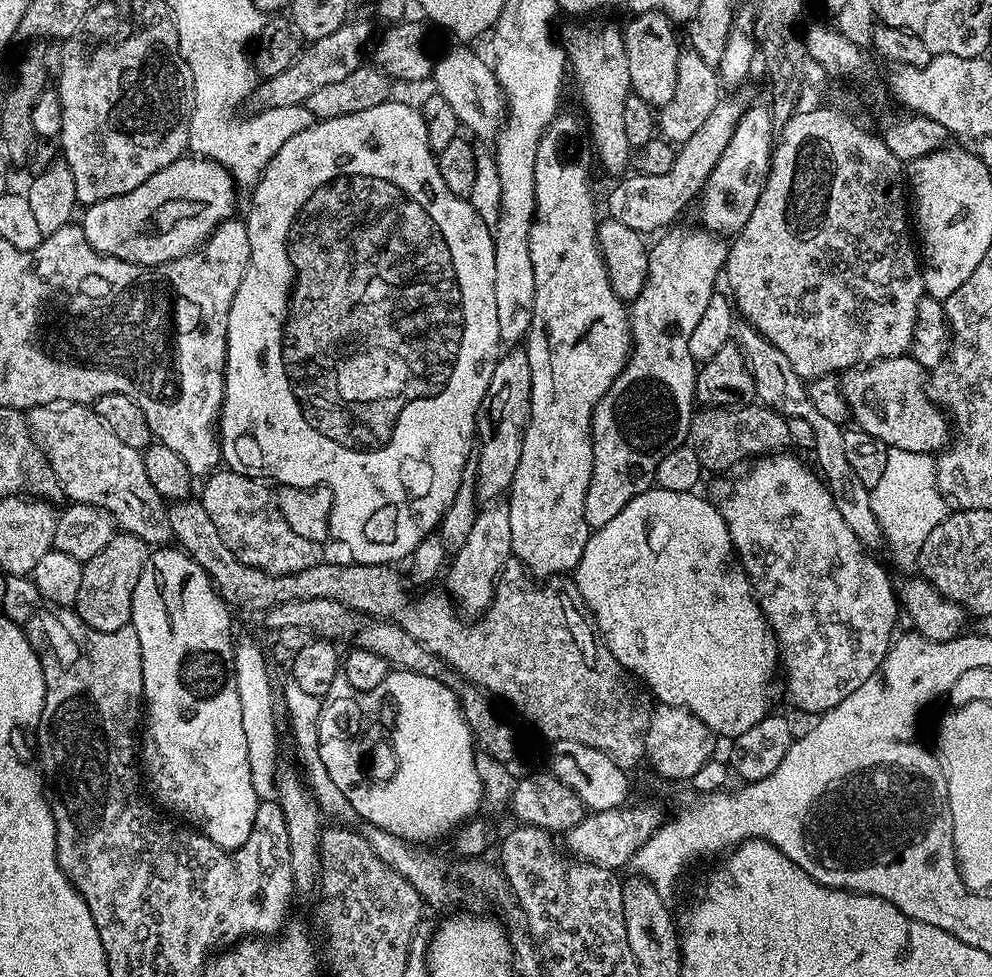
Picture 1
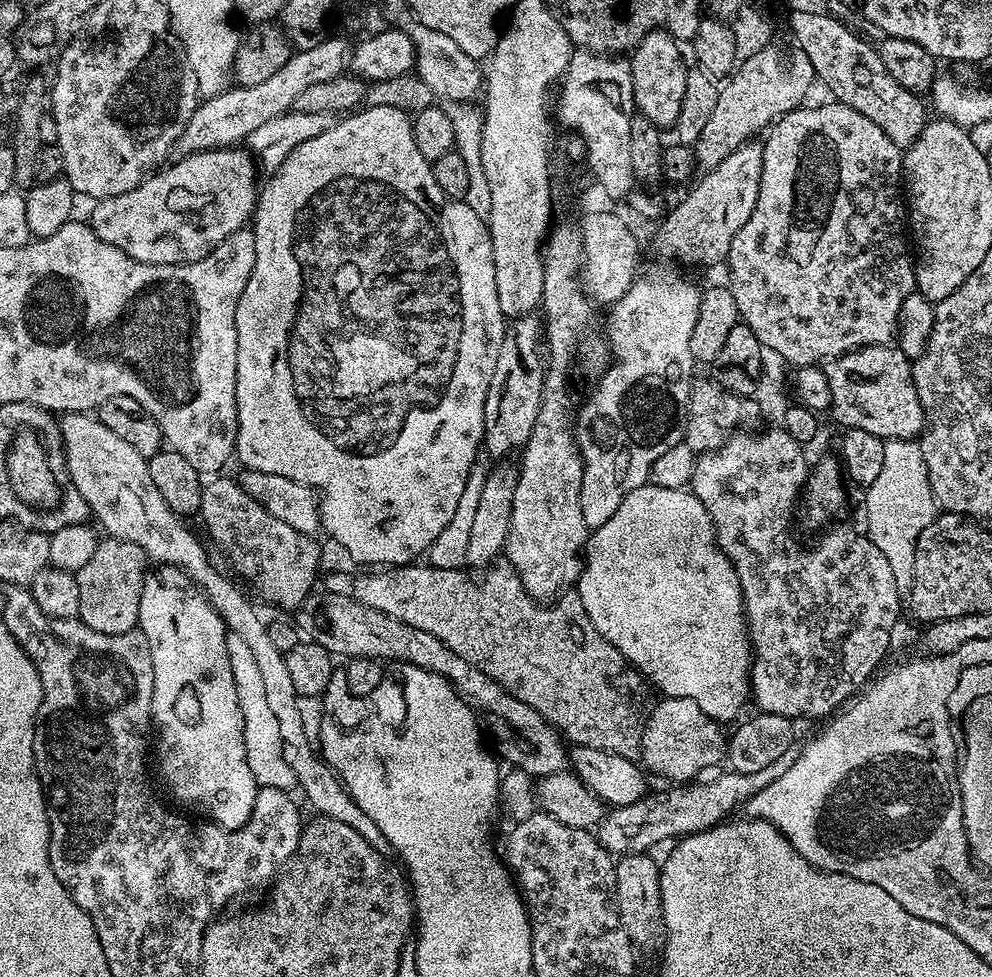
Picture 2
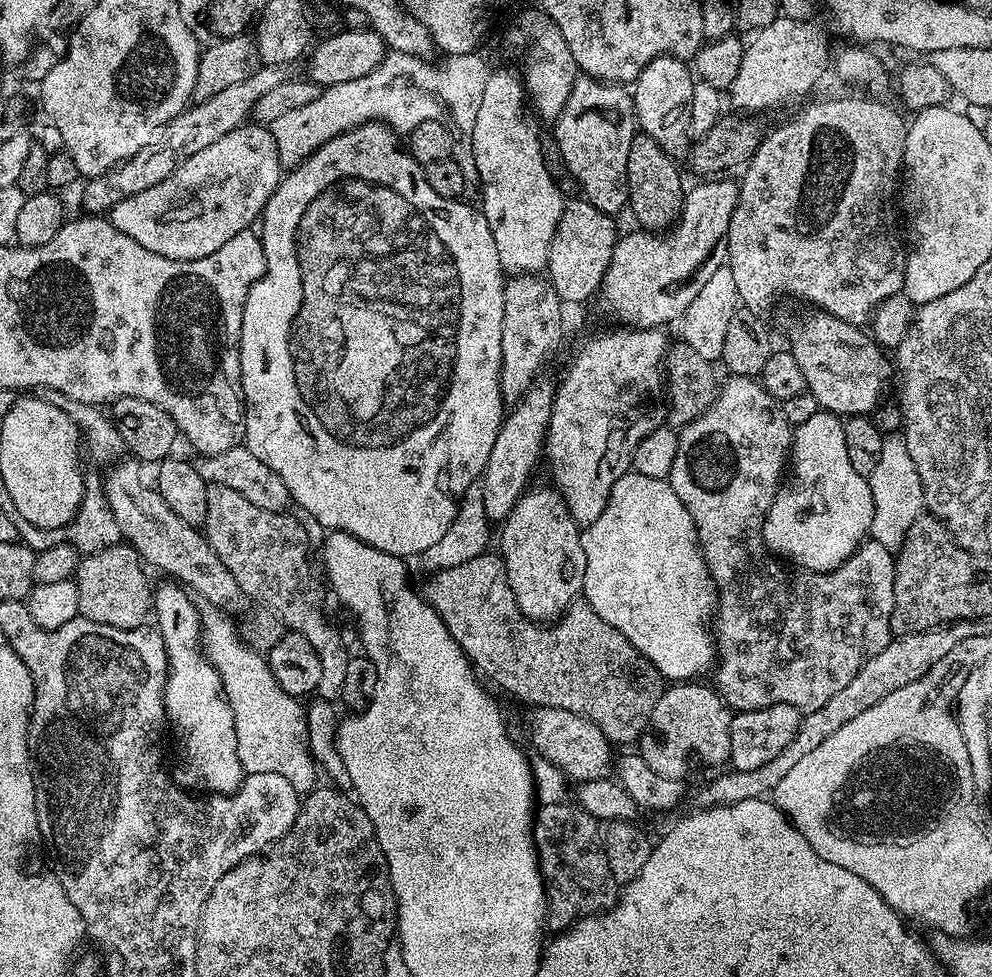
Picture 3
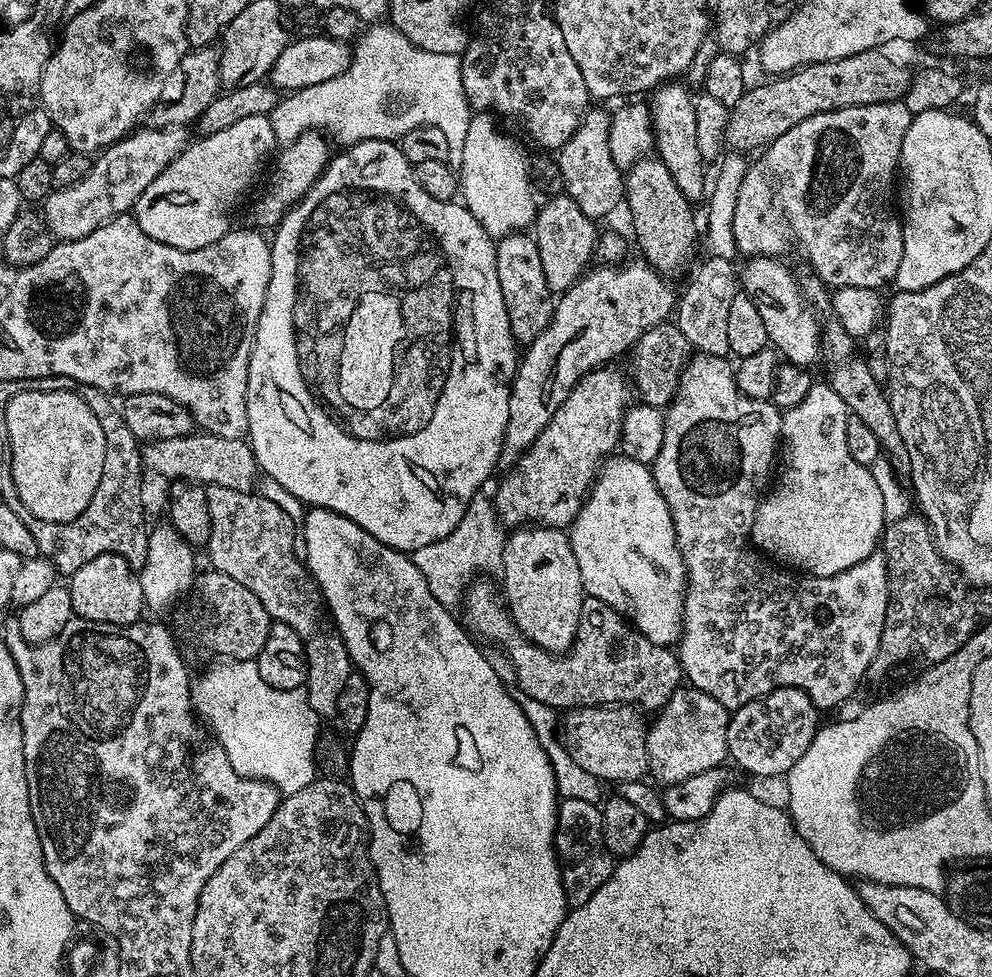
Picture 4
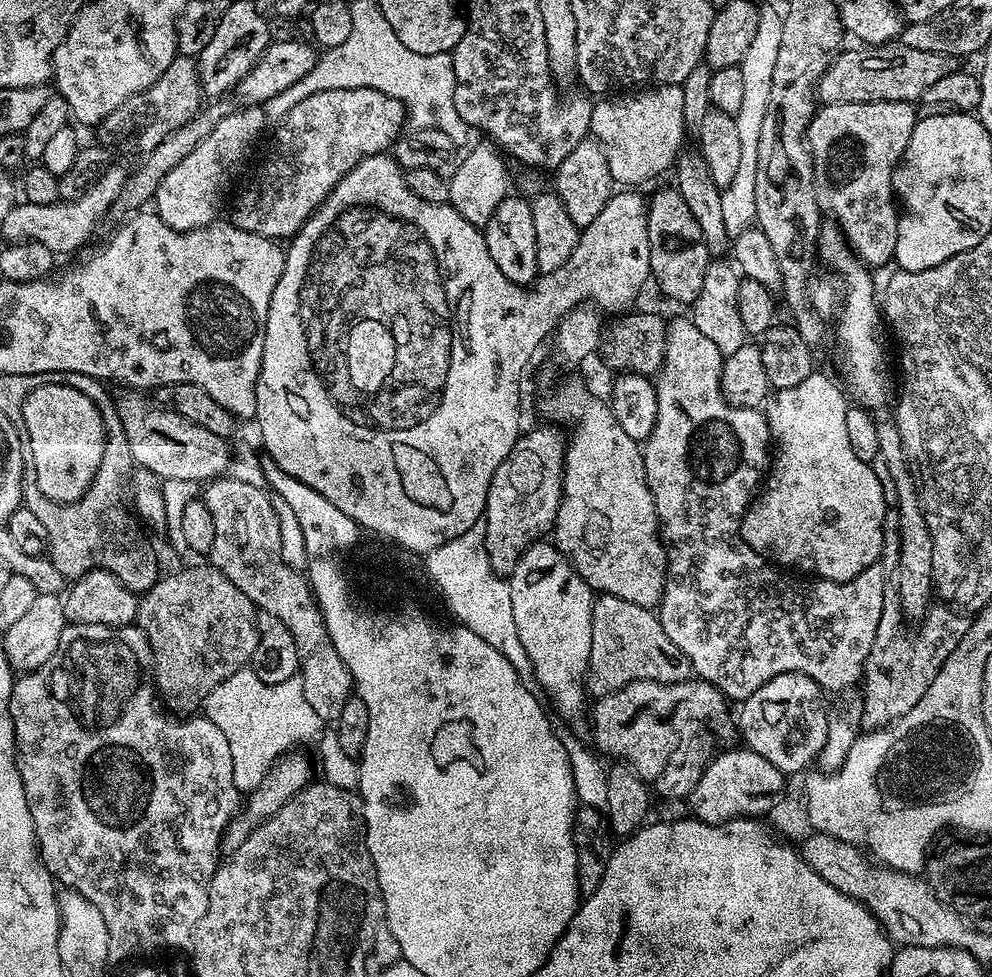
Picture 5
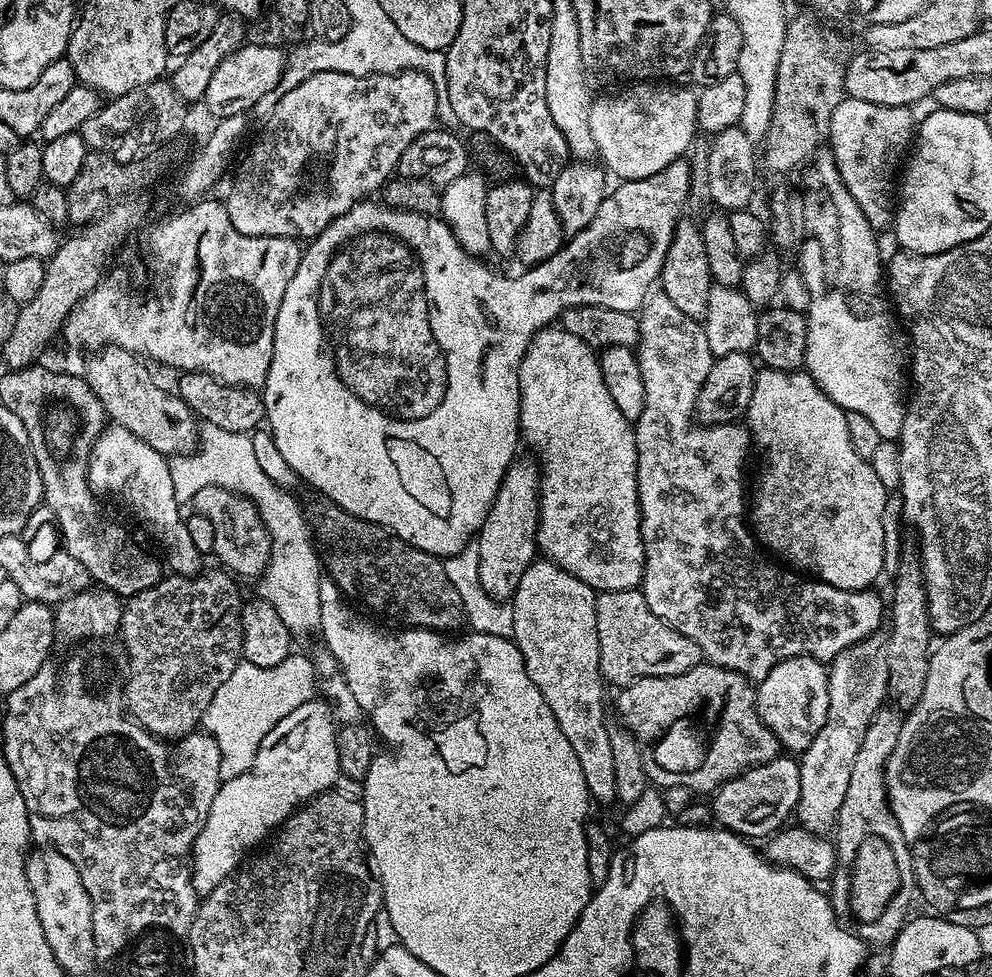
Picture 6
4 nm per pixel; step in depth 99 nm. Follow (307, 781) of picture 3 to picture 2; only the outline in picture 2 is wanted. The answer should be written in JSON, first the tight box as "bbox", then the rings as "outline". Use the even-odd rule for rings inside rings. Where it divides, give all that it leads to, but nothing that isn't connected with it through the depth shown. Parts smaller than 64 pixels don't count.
{"bbox":[226,632,297,793],"outline":[[[228,632],[226,654],[230,658],[230,670],[234,672],[234,686],[238,690],[238,706],[242,710],[246,762],[250,762],[250,770],[260,788],[277,788],[291,793],[297,787],[297,781],[293,770],[286,766],[286,758],[282,758],[282,738],[278,735],[278,722],[268,705],[262,674],[254,662],[254,654],[250,646],[246,646],[246,641],[233,632]]]}

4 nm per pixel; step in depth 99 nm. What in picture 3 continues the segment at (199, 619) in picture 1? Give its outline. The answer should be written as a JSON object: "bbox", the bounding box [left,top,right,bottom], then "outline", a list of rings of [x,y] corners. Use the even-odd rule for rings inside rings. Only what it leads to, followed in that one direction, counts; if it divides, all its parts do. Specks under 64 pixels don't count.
{"bbox":[154,603,245,794],"outline":[[[195,603],[160,604],[154,608],[155,627],[166,646],[168,659],[168,677],[164,687],[164,715],[167,723],[176,731],[180,744],[184,747],[184,764],[188,769],[184,772],[183,783],[193,789],[203,789],[208,794],[227,794],[235,792],[245,778],[245,770],[238,762],[238,734],[234,730],[234,714],[230,710],[228,700],[224,697],[224,687],[218,678],[218,670],[210,666],[200,650],[200,615]]]}

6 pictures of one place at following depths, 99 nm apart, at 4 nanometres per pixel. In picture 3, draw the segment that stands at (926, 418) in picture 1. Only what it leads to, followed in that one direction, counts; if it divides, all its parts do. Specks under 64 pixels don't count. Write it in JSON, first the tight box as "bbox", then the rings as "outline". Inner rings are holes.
{"bbox":[788,310,894,418],"outline":[[[808,310],[801,320],[792,324],[788,332],[788,344],[798,362],[798,370],[802,370],[804,387],[812,393],[817,405],[823,411],[833,412],[835,416],[847,418],[849,416],[868,416],[884,400],[888,392],[888,383],[894,380],[894,364],[889,353],[881,348],[863,327],[847,324],[844,320],[834,318],[829,312]]]}

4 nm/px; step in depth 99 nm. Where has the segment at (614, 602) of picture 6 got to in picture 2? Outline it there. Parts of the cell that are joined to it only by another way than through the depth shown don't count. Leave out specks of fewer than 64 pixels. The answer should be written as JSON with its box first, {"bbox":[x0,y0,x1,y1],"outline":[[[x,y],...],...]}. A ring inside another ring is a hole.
{"bbox":[350,558,650,760],"outline":[[[506,558],[497,559],[491,567],[481,571],[477,575],[480,576],[477,580],[472,576],[467,576],[467,571],[464,568],[434,568],[425,566],[423,563],[421,564],[420,562],[413,562],[400,567],[384,566],[379,570],[369,571],[372,572],[369,576],[356,576],[352,580],[350,595],[355,600],[361,600],[367,608],[373,608],[382,614],[398,618],[418,630],[426,630],[430,634],[434,634],[434,638],[438,638],[438,642],[450,646],[450,650],[454,650],[454,654],[466,658],[466,662],[470,666],[482,670],[482,674],[494,678],[494,682],[498,682],[498,686],[502,686],[510,695],[518,698],[518,702],[526,702],[526,706],[538,710],[538,714],[542,714],[542,718],[546,718],[546,722],[553,724],[557,732],[564,737],[569,745],[582,748],[597,748],[603,752],[618,754],[627,760],[636,760],[639,757],[644,724],[648,720],[648,713],[650,711],[650,703],[648,704],[649,685],[646,683],[644,677],[629,664],[625,656],[609,640],[602,638],[602,634],[598,634],[598,630],[594,630],[594,626],[582,606],[582,598],[580,597],[579,591],[565,590],[549,604],[535,600],[522,586],[522,582],[518,578],[514,566]]]}

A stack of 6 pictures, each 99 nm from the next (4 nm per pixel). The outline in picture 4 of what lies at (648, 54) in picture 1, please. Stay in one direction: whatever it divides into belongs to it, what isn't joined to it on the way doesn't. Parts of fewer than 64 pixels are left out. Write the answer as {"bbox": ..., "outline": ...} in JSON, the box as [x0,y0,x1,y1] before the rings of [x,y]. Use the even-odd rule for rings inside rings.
{"bbox":[650,82,710,202],"outline":[[[680,82],[661,84],[650,96],[655,155],[664,163],[666,170],[670,170],[678,190],[682,190],[682,194],[689,202],[703,201],[710,184],[709,173],[708,176],[704,173],[706,161],[702,158],[702,150],[698,150],[694,119],[695,105],[693,93]]]}

